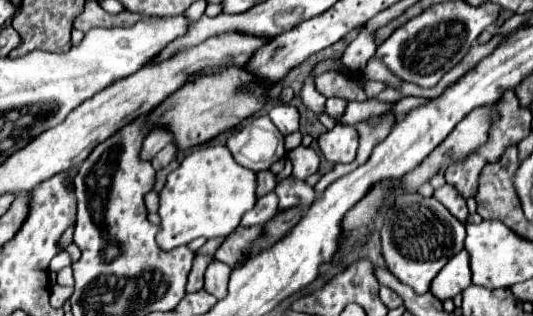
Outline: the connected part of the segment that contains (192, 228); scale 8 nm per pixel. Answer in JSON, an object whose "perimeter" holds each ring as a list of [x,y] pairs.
{"perimeter":[[[204,145],[196,151],[192,151],[188,157],[184,157],[180,167],[168,175],[166,185],[162,187],[162,191],[158,195],[160,195],[158,215],[160,215],[162,231],[158,233],[156,241],[158,241],[160,249],[170,251],[178,245],[188,245],[196,237],[210,239],[210,237],[230,235],[230,231],[234,231],[238,227],[238,221],[242,219],[242,215],[256,205],[256,173],[238,165],[226,147]]]}

